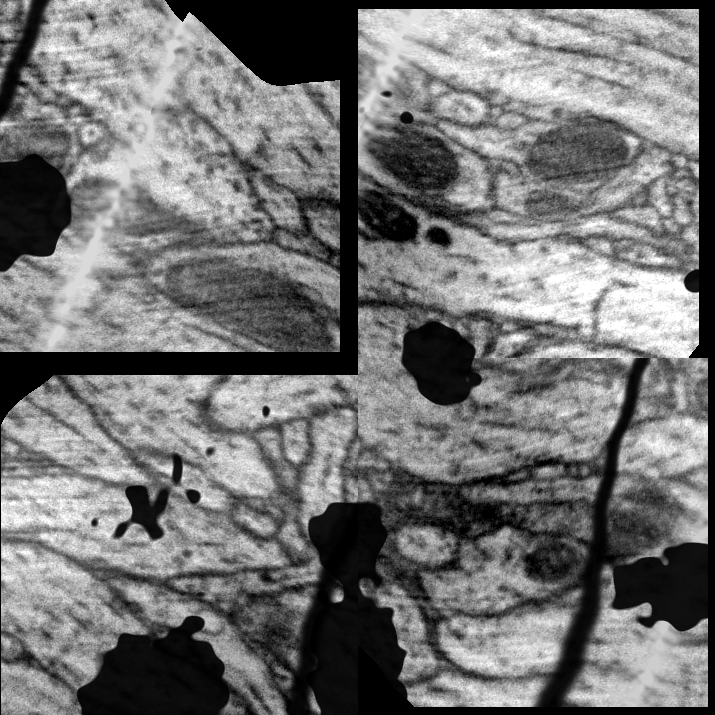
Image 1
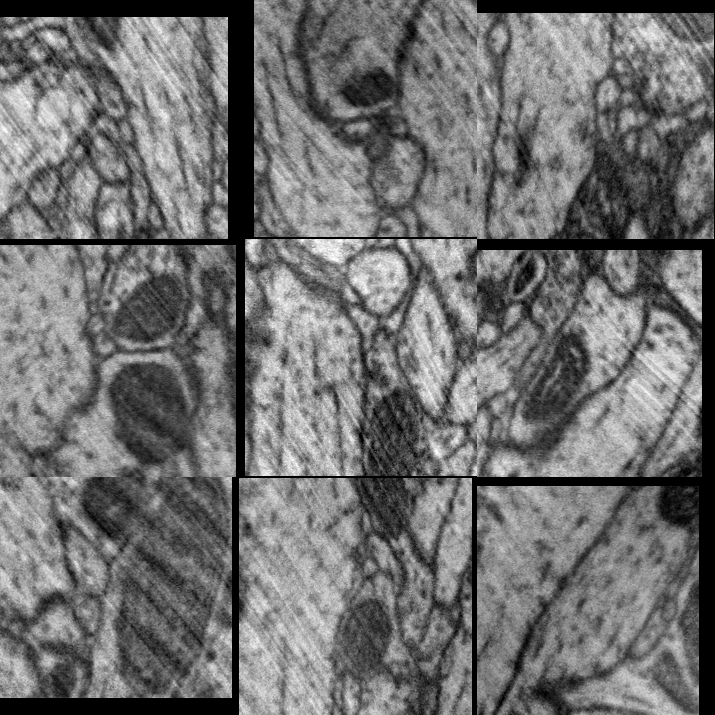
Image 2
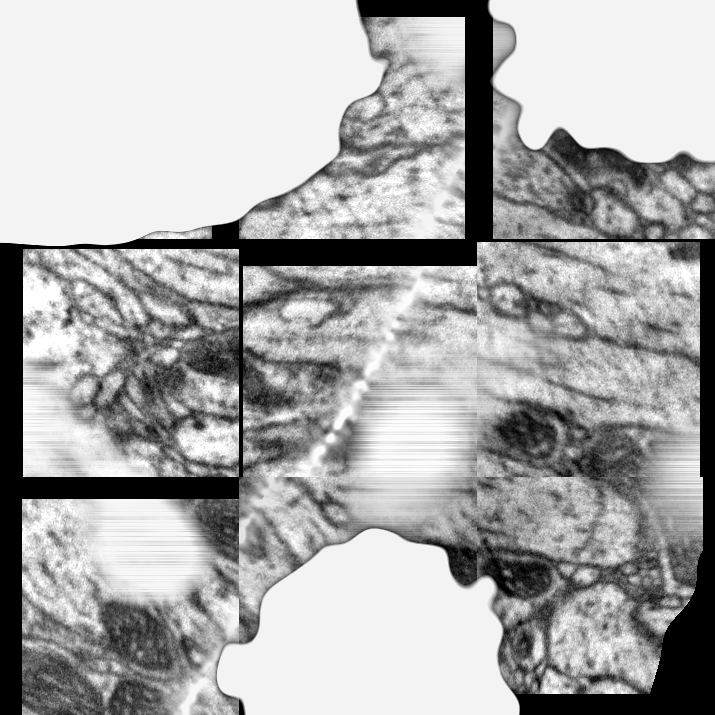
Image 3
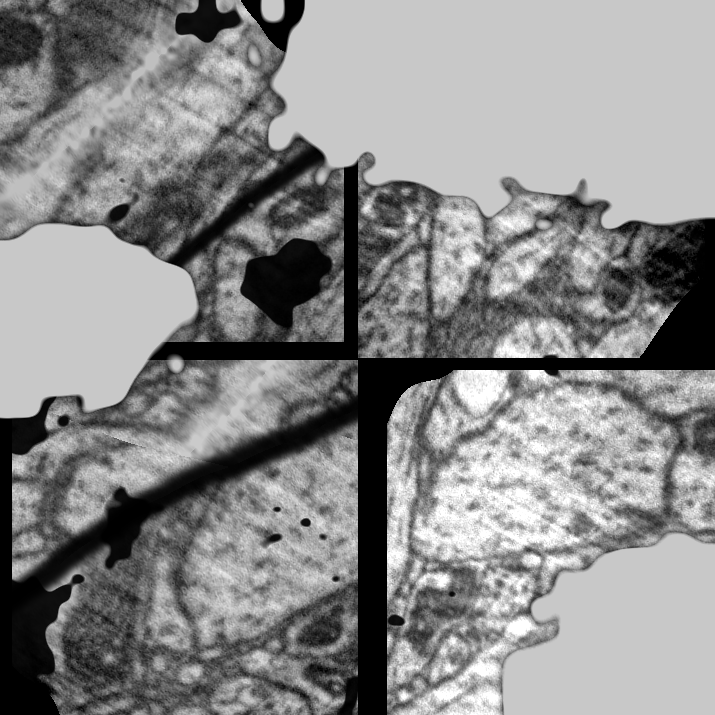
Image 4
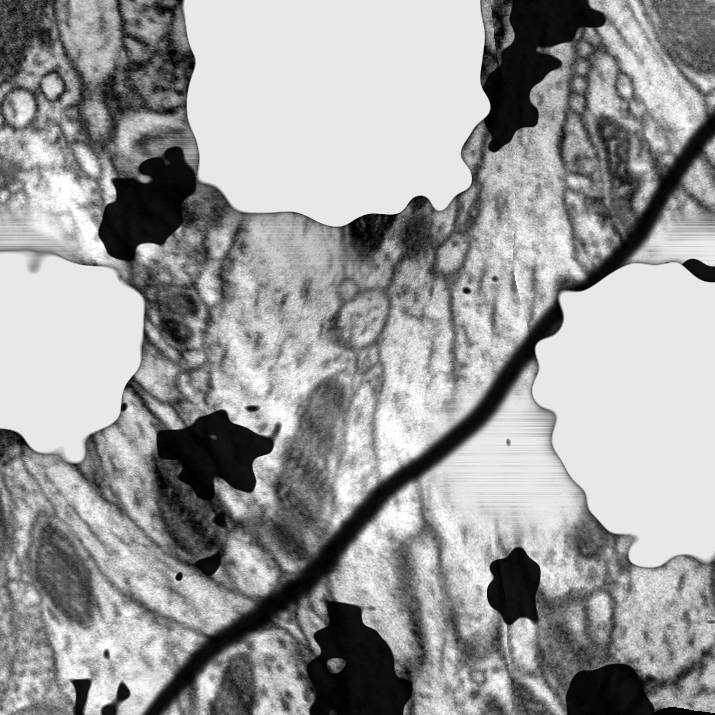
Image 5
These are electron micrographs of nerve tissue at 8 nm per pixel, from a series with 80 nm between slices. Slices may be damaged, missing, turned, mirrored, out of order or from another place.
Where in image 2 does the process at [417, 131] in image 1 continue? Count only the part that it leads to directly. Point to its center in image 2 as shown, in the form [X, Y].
[430, 509]

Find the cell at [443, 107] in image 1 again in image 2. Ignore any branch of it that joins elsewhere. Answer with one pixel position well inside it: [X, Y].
[385, 557]

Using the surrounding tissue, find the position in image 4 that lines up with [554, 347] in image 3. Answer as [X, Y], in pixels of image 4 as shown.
[151, 428]

